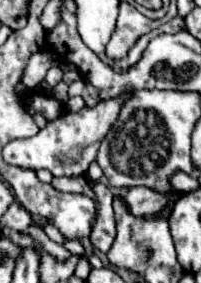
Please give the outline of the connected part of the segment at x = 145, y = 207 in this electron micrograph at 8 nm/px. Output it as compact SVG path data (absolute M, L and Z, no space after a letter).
M145 186L131 188L127 196L123 196L129 210L135 216L151 216L153 212L165 210L177 196L175 194L159 194L157 190L147 190Z

